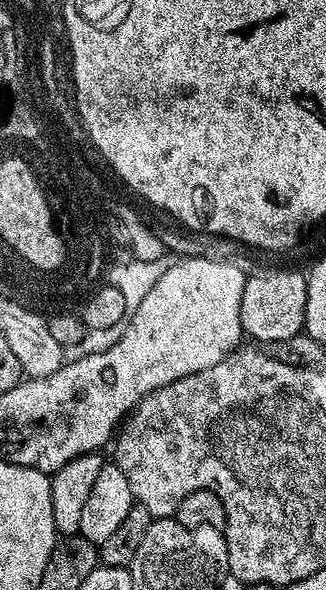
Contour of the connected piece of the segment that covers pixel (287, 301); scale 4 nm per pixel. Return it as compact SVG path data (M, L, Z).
M267 270L264 274L251 274L245 284L245 292L241 292L241 324L244 335L259 342L274 344L288 340L291 336L304 333L305 300L307 299L307 274L299 270Z

